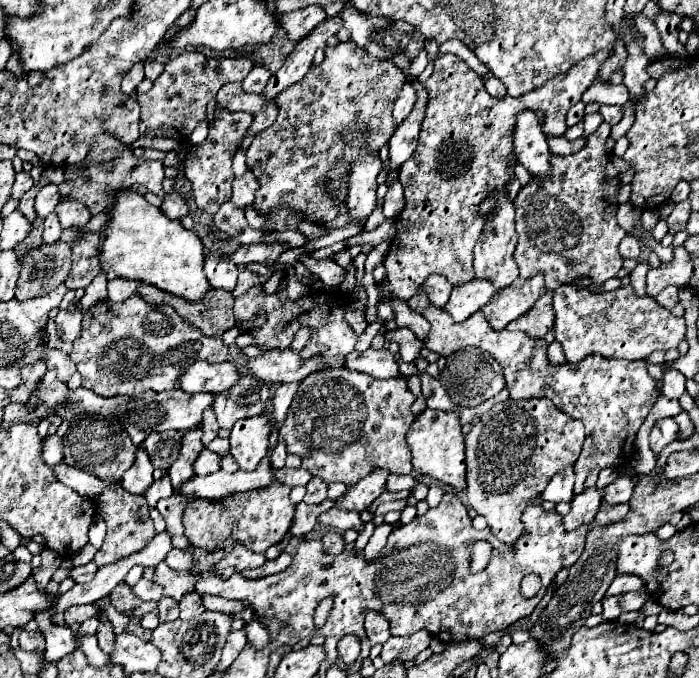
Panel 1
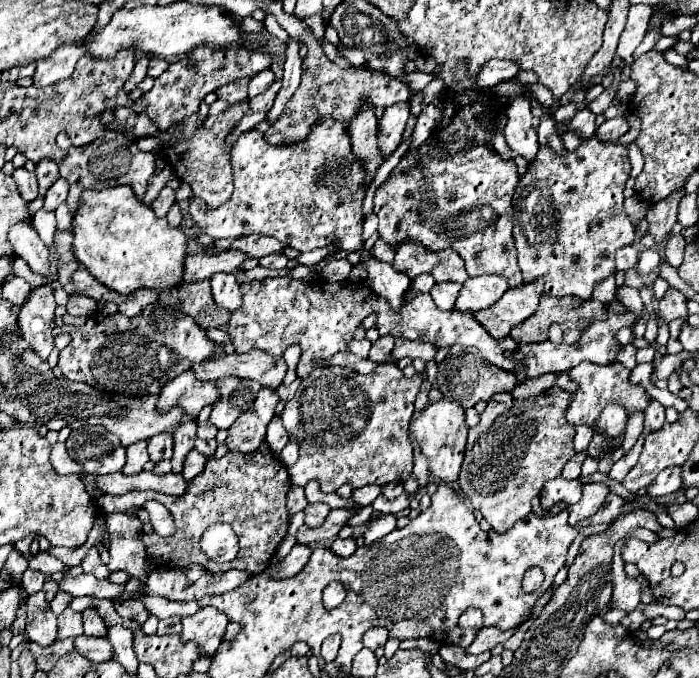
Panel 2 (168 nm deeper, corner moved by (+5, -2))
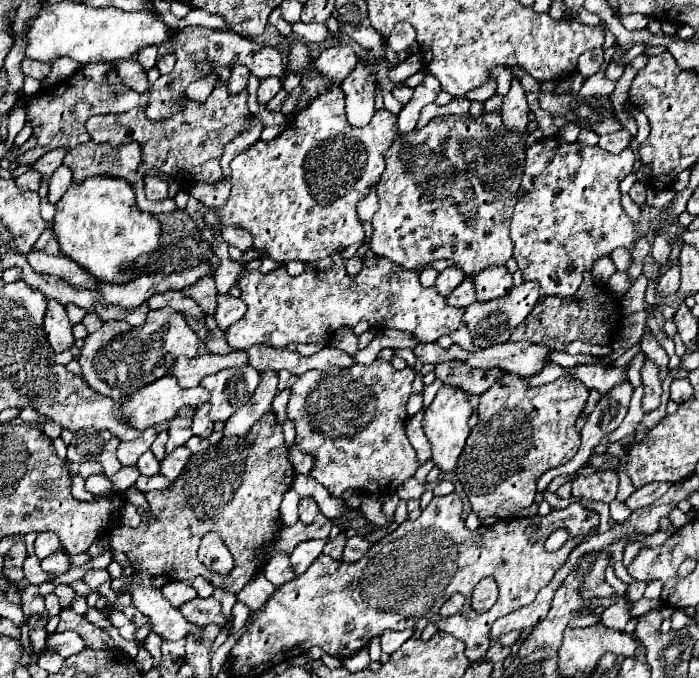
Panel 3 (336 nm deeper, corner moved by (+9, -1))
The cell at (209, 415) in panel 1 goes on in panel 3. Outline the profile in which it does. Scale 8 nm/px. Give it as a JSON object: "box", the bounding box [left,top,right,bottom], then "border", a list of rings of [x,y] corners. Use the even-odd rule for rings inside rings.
{"box":[193,402,213,438],"border":[[[209,402],[199,406],[199,410],[195,410],[195,416],[193,416],[193,434],[195,436],[209,438],[213,434],[213,422],[209,420],[209,410],[211,410]]]}

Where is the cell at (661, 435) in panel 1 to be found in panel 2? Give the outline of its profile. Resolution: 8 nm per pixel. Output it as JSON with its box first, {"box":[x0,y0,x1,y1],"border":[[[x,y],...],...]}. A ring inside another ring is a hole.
{"box":[645,401,665,429],"border":[[[651,401],[645,411],[645,427],[661,429],[665,423],[665,407],[659,401]]]}

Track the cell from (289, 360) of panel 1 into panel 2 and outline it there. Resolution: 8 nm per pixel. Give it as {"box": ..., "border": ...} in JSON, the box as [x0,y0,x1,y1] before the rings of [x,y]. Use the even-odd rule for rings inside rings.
{"box":[191,349,287,389],"border":[[[251,349],[243,355],[221,355],[215,359],[209,359],[207,363],[195,363],[191,367],[201,381],[215,381],[221,377],[241,377],[241,379],[253,379],[259,381],[265,387],[277,389],[279,379],[287,373],[287,365],[279,357],[271,357],[259,349]]]}

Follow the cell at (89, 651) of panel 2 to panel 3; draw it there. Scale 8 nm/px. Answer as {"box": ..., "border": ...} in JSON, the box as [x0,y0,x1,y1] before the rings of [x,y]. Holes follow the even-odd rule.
{"box":[47,632,85,658],"border":[[[63,632],[63,634],[51,634],[47,638],[47,648],[57,650],[63,658],[69,658],[73,654],[79,654],[85,648],[85,640],[77,632]]]}

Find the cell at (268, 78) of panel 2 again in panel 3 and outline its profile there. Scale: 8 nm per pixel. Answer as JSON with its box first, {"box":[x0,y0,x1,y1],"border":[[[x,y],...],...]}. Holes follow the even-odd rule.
{"box":[257,76,281,104],"border":[[[269,76],[269,78],[263,78],[259,82],[259,90],[257,90],[257,100],[259,104],[267,104],[281,88],[281,80],[275,78],[275,76]]]}

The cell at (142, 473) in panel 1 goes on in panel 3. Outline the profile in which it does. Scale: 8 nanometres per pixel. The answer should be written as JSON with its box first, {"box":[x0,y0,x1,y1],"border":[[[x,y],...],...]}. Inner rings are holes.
{"box":[117,428,157,466],"border":[[[147,428],[147,430],[143,432],[143,436],[139,436],[139,440],[121,442],[121,444],[119,444],[119,450],[117,450],[119,462],[121,462],[123,466],[127,466],[127,464],[137,464],[139,456],[151,448],[151,444],[155,442],[155,438],[157,438],[155,428]]]}

